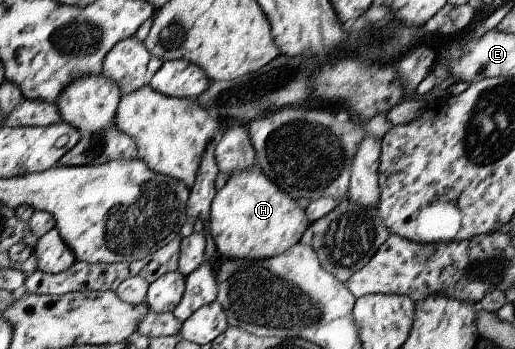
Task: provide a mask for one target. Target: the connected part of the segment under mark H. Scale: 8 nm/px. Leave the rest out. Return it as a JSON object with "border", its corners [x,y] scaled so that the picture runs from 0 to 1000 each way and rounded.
{"border":[[[495,476],[449,501],[408,587],[406,656],[419,722],[433,742],[522,742],[551,728],[583,685],[604,639],[594,599],[544,544]]]}

